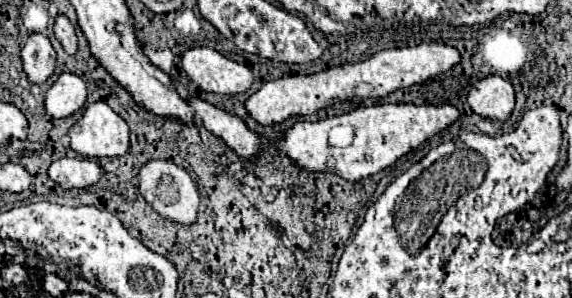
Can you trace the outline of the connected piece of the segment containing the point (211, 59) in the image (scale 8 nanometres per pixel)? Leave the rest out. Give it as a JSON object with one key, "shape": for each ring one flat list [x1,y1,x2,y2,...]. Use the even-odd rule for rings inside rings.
{"shape":[[209,47,187,49,181,55,181,67,201,91,235,95,247,91,253,83,249,67,231,61]]}

